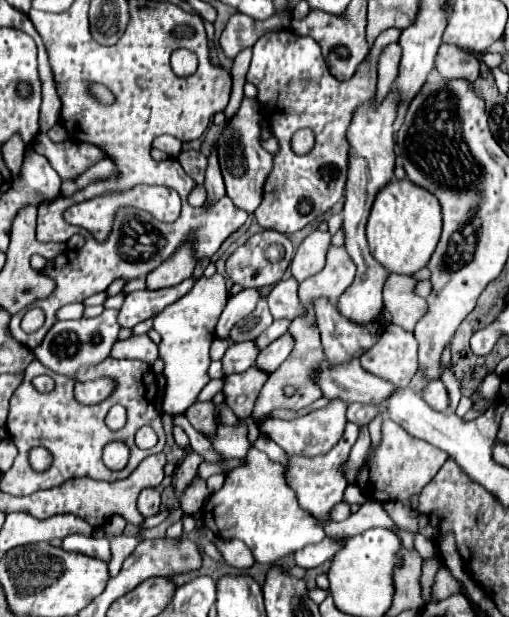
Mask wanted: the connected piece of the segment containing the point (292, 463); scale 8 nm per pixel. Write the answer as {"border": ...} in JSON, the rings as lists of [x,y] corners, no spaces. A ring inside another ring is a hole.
{"border":[[[347,422],[341,440],[327,454],[319,454],[319,456],[313,456],[313,458],[311,456],[287,456],[287,464],[283,466],[285,482],[295,490],[301,508],[311,512],[315,518],[327,520],[329,508],[333,508],[337,502],[341,502],[343,490],[349,484],[347,478],[343,476],[343,462],[347,462],[351,446],[357,440],[357,434],[359,434],[359,426]]]}

